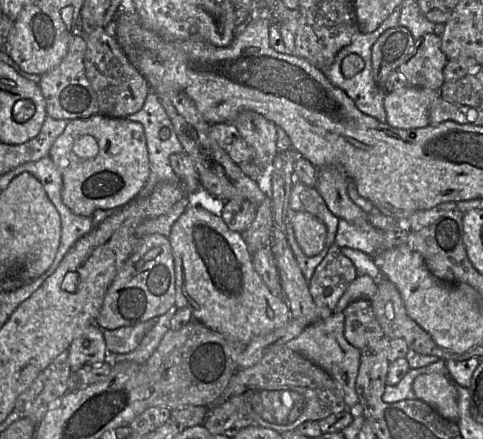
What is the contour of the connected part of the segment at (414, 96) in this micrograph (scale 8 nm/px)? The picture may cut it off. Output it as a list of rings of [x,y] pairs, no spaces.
[[[409,85],[387,93],[384,99],[386,123],[405,130],[430,125],[429,109],[439,96],[439,91]]]

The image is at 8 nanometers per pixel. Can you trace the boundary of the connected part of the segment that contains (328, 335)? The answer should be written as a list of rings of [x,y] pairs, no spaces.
[[[335,311],[329,318],[320,319],[318,322],[307,326],[299,336],[286,342],[285,347],[304,356],[330,374],[342,389],[346,406],[351,408],[359,402],[355,383],[361,352],[346,340],[344,330],[344,314]]]

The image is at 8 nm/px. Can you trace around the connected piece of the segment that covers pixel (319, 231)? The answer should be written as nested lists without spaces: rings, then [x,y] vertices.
[[[291,211],[291,224],[302,252],[313,257],[324,248],[327,228],[320,220],[308,212]]]

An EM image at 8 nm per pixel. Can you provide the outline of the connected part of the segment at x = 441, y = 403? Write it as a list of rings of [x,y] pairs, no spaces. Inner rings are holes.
[[[420,374],[413,381],[413,391],[418,399],[430,405],[441,416],[458,422],[458,392],[442,374]]]

